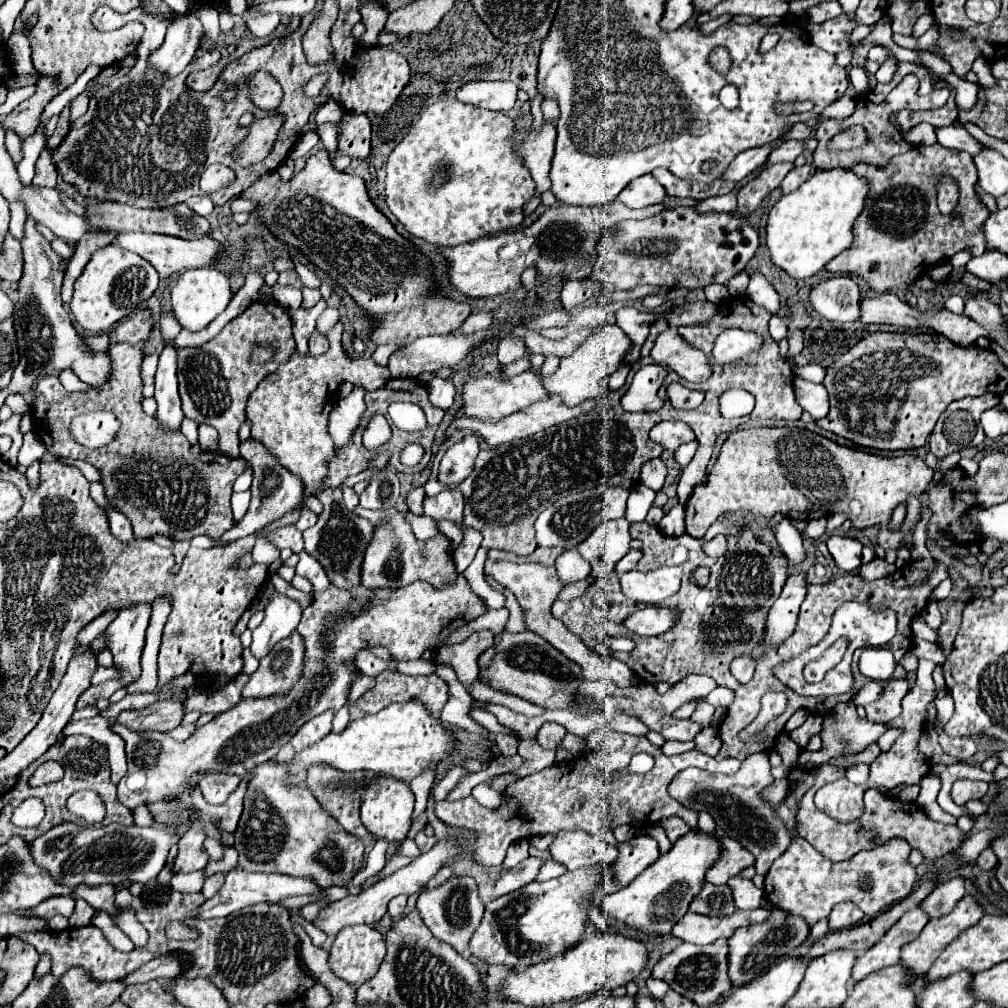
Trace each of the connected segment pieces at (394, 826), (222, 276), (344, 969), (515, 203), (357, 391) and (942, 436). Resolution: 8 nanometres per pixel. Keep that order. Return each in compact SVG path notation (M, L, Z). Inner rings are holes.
M373 774L373 782L365 790L365 798L361 802L361 822L375 838L387 838L389 842L397 840L403 842L407 838L411 826L411 812L413 812L413 790L407 782L391 778L389 774Z
M217 268L187 270L179 276L177 284L171 290L173 314L181 324L181 328L187 328L187 330L203 330L217 314L221 314L227 308L231 298L233 298L233 292L231 292L229 276Z
M373 926L343 928L329 950L329 964L335 976L361 986L379 970L385 954L385 940Z
M451 98L451 100L439 100L435 104L431 104L423 116L419 118L419 122L409 130L409 134L397 144L397 148L391 152L389 160L387 160L387 180L385 180L385 200L387 200L387 206L389 210L397 216L397 220L417 238L423 238L427 242L433 242L433 244L439 244L439 246L459 246L459 244L467 244L467 242L473 242L477 238L483 238L483 236L491 236L491 234L501 234L501 232L509 232L509 230L515 230L521 226L521 222L525 220L525 204L531 202L531 198L535 196L535 182L533 178L529 176L527 168L521 164L519 158L515 158L515 152L511 150L511 140L509 136L513 134L515 130L515 124L509 116L505 116L503 112L493 112L493 110L483 110L479 106L471 106L471 104L465 104L465 102L459 102L457 98Z
M355 386L353 392L347 398L343 398L341 402L337 402L335 410L331 410L331 414L329 414L327 432L329 432L331 440L335 442L337 450L343 450L347 446L347 442L351 442L353 430L359 426L359 420L365 412L363 396L365 396L365 390Z
M983 394L979 398L963 398L951 402L937 420L935 430L929 438L931 452L937 458L945 458L951 452L979 446L985 438L979 416L983 410L993 408L997 402L999 396L995 394Z

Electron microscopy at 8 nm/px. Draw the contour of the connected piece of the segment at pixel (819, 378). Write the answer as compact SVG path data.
M807 364L807 366L797 366L793 376L801 376L805 380L811 380L811 382L823 382L825 378L825 368L819 366L819 364Z

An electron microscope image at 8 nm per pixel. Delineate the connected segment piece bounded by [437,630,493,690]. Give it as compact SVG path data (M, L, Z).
M491 630L475 632L475 634L471 634L471 638L467 638L461 644L439 648L437 650L437 658L441 662L449 664L457 672L457 678L465 686L465 690L469 690L471 684L479 678L477 658L491 644L493 644L493 632Z

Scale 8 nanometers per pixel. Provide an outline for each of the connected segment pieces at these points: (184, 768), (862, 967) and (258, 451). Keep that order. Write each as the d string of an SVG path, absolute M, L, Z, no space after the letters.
M463 576L443 590L423 580L399 590L369 590L359 586L355 588L355 598L351 590L341 590L331 584L325 592L315 594L313 604L305 608L297 626L307 648L305 672L287 696L245 698L235 708L217 714L209 724L197 728L185 742L177 742L161 732L131 732L115 724L115 732L127 744L129 764L129 772L117 784L119 802L131 810L149 806L151 802L189 804L189 782L199 782L203 774L247 774L253 766L275 758L279 748L285 746L307 720L325 710L337 712L347 704L353 674L343 662L353 662L357 650L369 644L383 644L393 652L395 660L415 660L421 658L425 650L443 646L451 632L467 626L485 612L485 602L471 590Z
M913 908L907 914L903 914L903 918L877 944L873 944L867 952L857 956L857 962L853 968L853 980L859 982L867 978L871 972L877 972L885 966L899 964L901 948L907 942L915 940L927 922L929 918L927 914L923 914L921 908Z
M247 440L241 444L241 456L245 460L251 462L253 466L253 484L251 484L251 504L249 504L249 510L247 514L231 528L227 530L219 542L227 544L227 542L233 542L233 540L239 540L243 536L249 536L249 534L255 534L259 532L261 528L269 526L271 522L283 518L287 512L295 512L301 508L303 504L303 484L297 476L293 476L289 470L285 470L281 464L277 464L277 460L265 450L265 446L261 446L259 442L253 442L253 440Z

